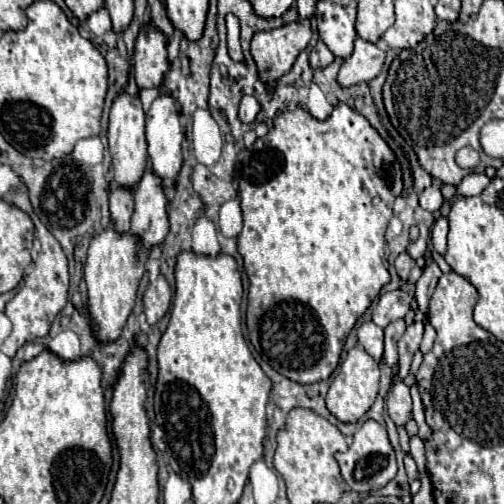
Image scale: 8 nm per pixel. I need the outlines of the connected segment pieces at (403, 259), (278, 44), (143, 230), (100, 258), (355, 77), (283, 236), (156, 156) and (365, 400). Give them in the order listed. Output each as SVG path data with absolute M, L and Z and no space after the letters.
M405 251L395 259L395 269L397 269L399 277L407 277L409 271L413 269L413 265L415 265L415 261L413 261L413 259L409 257L409 253L405 253Z
M291 21L271 31L257 31L251 39L251 55L257 63L259 77L273 89L275 81L285 75L297 55L307 47L311 27L303 21Z
M147 167L133 189L135 211L131 217L131 231L143 237L143 245L151 249L161 243L169 231L167 199L163 195L161 179Z
M113 225L105 227L95 235L87 249L85 261L85 283L89 291L89 313L95 325L95 335L101 341L115 341L121 335L121 329L127 317L133 311L137 285L145 273L145 261L149 251L139 243L139 237L129 233L115 231Z
M365 39L355 41L353 55L343 61L339 69L339 85L351 87L357 83L367 83L373 77L379 75L385 63L385 51L381 51L375 43L369 43Z
M337 103L337 105L333 107L333 113L331 113L325 121L315 119L309 111L305 111L305 109L301 109L301 107L277 115L275 121L273 121L273 131L271 131L265 139L257 139L255 145L253 145L253 149L251 149L251 153L249 153L243 161L237 163L237 167L235 167L235 177L237 177L237 183L239 183L239 197L241 197L241 209L243 209L243 231L241 231L241 235L237 237L237 248L238 252L243 255L245 273L247 273L247 277L249 277L249 303L247 303L247 313L249 313L249 325L247 325L247 331L251 333L249 341L253 343L255 351L261 355L261 359L263 359L265 363L269 363L275 371L279 371L281 375L289 377L291 381L297 381L297 383L317 383L317 381L323 381L323 379L327 379L327 377L335 371L335 367L337 367L337 363L339 363L339 357L341 357L341 351L343 351L343 343L345 343L349 331L353 329L355 321L365 313L365 309L371 305L371 301L379 295L381 287L383 287L385 283L389 283L389 271L387 271L387 267L385 267L385 263L383 263L385 231L387 231L387 223L389 223L389 219L393 217L393 203L395 203L395 199L397 199L397 197L401 195L401 191L403 191L403 171L401 171L401 165L399 165L395 153L391 151L391 147L385 143L385 139L383 139L383 137L381 137L373 127L371 127L371 123L369 123L361 113L353 111L353 109L351 109L349 105L345 105L345 103Z
M169 93L159 95L147 113L147 143L151 169L163 177L163 185L173 185L183 163L183 125L179 109Z
M357 345L347 353L337 377L333 379L327 391L327 409L343 423L357 423L367 413L367 409L373 405L375 395L379 391L379 383L379 363L361 345Z

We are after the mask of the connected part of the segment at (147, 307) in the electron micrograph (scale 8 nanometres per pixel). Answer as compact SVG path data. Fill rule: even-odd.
M163 275L151 281L143 293L143 313L149 325L155 325L169 309L171 303L171 289Z

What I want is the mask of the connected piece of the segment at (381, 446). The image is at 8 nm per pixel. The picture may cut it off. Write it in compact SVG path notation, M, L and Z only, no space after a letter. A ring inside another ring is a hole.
M367 419L353 435L353 443L349 445L347 453L337 453L335 459L339 461L341 475L345 483L359 493L369 493L375 489L385 487L397 473L397 461L395 461L395 451L387 439L387 431L383 425L379 425L373 419Z

